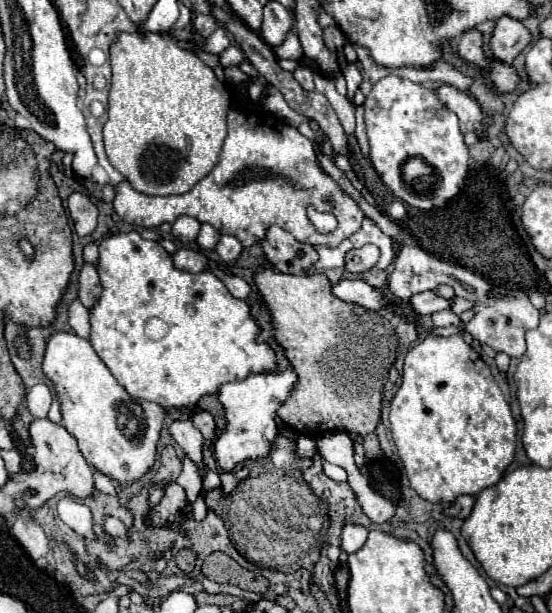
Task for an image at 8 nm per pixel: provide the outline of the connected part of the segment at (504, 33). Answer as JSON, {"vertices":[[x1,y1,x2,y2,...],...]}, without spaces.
{"vertices":[[502,16,496,20,496,26,490,34,490,52,494,58,512,64,514,58,522,50,526,50,530,42,532,42,532,36,522,26,520,20]]}

